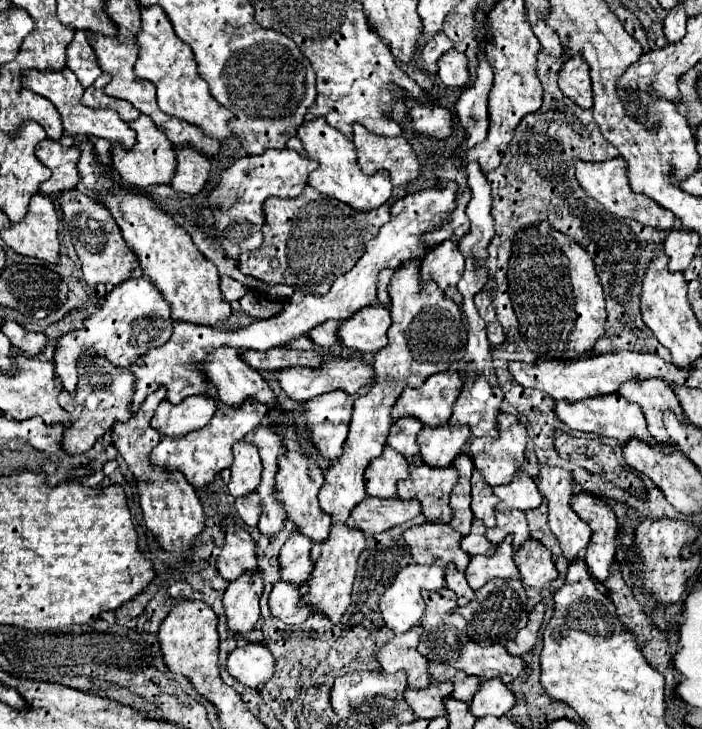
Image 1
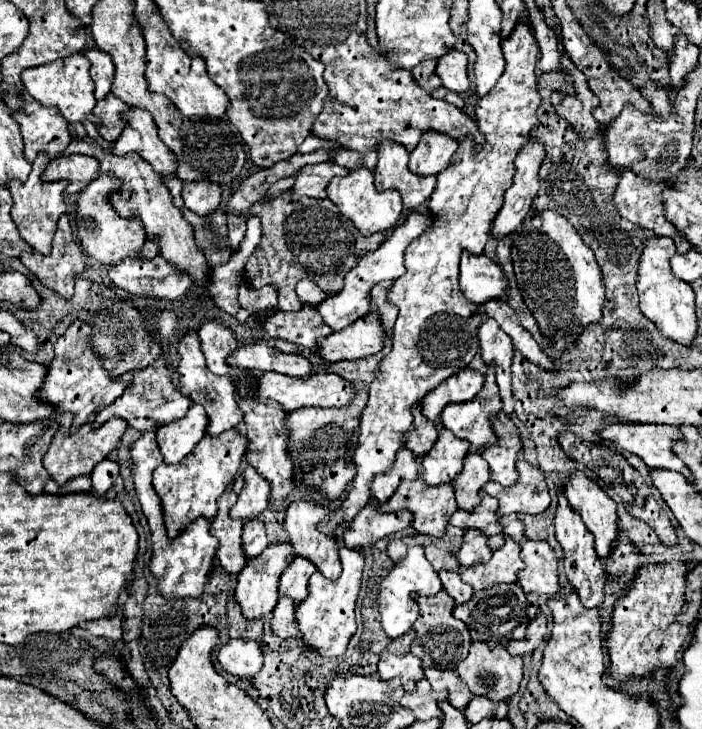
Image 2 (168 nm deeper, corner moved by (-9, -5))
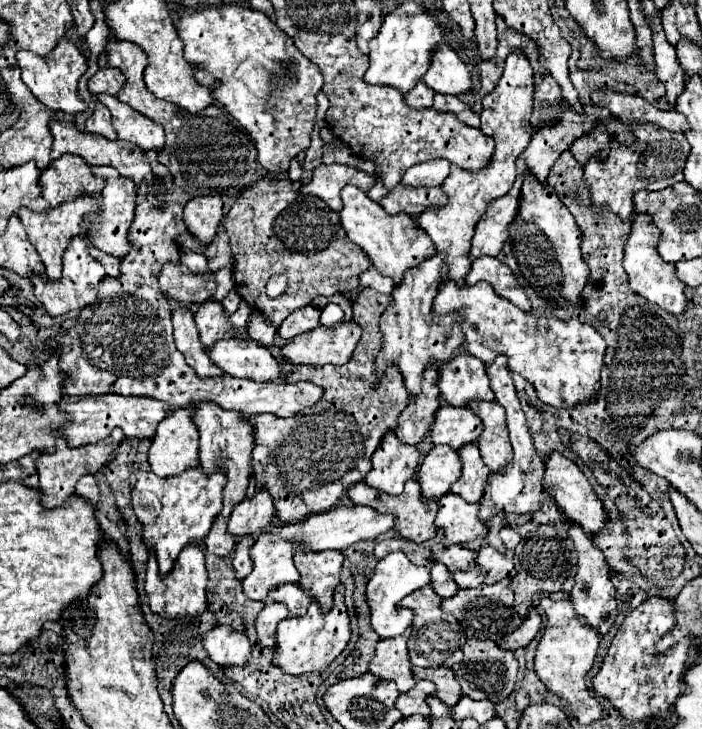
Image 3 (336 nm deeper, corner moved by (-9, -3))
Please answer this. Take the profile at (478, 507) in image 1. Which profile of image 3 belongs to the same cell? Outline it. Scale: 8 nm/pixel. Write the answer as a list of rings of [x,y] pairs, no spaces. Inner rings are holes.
[[[449,492],[437,500],[439,512],[435,524],[445,534],[445,546],[487,536],[487,528],[477,518],[479,503],[469,504],[461,496]]]

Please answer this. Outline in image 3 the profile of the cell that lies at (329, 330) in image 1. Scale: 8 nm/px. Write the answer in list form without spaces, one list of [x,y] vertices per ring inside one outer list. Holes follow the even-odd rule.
[[[305,306],[305,308],[299,308],[297,312],[289,314],[281,328],[279,328],[279,336],[285,338],[285,340],[293,340],[295,336],[303,334],[303,332],[309,332],[313,328],[319,328],[319,310],[313,308],[313,306]]]

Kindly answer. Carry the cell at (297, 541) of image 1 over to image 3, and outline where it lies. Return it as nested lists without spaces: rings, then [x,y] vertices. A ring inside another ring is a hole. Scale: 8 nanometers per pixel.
[[[281,584],[273,592],[269,592],[271,602],[281,602],[287,606],[291,616],[303,616],[311,604],[311,598],[299,584]]]

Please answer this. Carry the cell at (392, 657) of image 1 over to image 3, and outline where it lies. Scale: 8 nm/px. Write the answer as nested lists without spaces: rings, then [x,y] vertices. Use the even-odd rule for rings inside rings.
[[[407,636],[379,640],[379,644],[375,648],[375,656],[369,664],[369,672],[381,680],[395,682],[399,692],[411,690],[415,686],[417,678],[411,672]]]

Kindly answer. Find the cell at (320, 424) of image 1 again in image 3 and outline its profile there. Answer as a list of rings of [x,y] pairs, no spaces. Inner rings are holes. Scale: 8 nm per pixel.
[[[363,288],[363,292],[357,296],[353,302],[353,322],[361,324],[363,336],[353,352],[353,358],[345,366],[295,366],[293,372],[283,376],[285,384],[313,382],[323,388],[325,396],[309,412],[293,418],[277,418],[271,414],[247,418],[255,436],[251,454],[253,478],[261,490],[271,494],[275,514],[281,524],[299,522],[305,516],[331,510],[349,490],[349,486],[367,476],[371,470],[371,454],[379,446],[385,432],[397,428],[397,416],[401,410],[405,410],[409,398],[401,372],[397,372],[393,364],[389,364],[385,372],[377,372],[373,368],[375,356],[381,348],[379,318],[389,306],[389,300],[391,296],[379,294],[373,288]],[[365,395],[377,396],[365,398],[365,408],[363,400],[361,406],[349,406],[349,398],[355,398],[357,402],[359,396]],[[353,420],[361,422],[363,428],[351,424]]]

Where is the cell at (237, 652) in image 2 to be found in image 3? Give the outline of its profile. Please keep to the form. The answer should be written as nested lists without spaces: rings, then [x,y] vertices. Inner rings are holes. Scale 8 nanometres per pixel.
[[[219,624],[205,634],[203,648],[219,666],[239,666],[245,664],[251,656],[251,644],[247,636],[225,624]]]

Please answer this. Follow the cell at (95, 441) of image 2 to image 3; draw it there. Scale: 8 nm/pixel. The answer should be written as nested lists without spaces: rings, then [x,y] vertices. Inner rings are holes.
[[[117,428],[113,430],[105,440],[99,440],[97,444],[87,444],[79,448],[69,448],[63,438],[57,440],[55,452],[53,454],[41,454],[41,458],[35,462],[37,466],[37,476],[39,476],[39,490],[41,490],[41,504],[43,508],[57,508],[61,506],[69,496],[75,494],[75,486],[81,476],[85,474],[97,474],[111,458],[113,450],[121,444],[123,432]]]

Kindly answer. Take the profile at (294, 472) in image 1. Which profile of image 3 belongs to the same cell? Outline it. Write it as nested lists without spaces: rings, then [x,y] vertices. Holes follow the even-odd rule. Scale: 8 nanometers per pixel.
[[[337,550],[297,552],[295,564],[301,572],[299,586],[319,604],[323,612],[333,608],[333,592],[341,578],[343,554]]]

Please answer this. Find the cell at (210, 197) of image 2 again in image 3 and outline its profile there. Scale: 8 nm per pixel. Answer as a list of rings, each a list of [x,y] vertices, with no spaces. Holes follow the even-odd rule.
[[[217,194],[189,200],[183,214],[189,234],[193,234],[193,238],[197,238],[197,242],[205,246],[211,244],[211,240],[215,238],[221,218],[223,218],[223,202]]]

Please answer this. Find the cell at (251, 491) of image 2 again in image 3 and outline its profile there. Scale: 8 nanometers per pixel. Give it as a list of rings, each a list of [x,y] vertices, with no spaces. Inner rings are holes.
[[[257,492],[253,498],[237,504],[229,518],[229,532],[237,538],[265,532],[275,514],[273,500],[267,492]]]

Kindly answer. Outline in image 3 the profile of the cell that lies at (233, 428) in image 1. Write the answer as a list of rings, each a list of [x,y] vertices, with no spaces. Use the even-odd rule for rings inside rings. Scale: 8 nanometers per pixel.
[[[201,468],[187,470],[181,476],[159,478],[153,472],[139,470],[137,482],[131,492],[131,506],[135,510],[137,520],[143,524],[141,540],[155,552],[159,572],[167,576],[179,556],[179,552],[187,544],[199,544],[209,534],[209,528],[215,516],[221,510],[221,492],[225,486],[225,476],[221,472],[213,476],[205,476]]]

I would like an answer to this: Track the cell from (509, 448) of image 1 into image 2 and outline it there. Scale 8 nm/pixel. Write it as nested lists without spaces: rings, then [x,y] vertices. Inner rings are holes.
[[[499,412],[493,420],[495,434],[499,438],[497,446],[485,446],[481,456],[489,462],[491,468],[491,482],[499,482],[501,486],[513,486],[517,482],[517,460],[523,458],[523,446],[521,446],[521,436],[519,428],[513,424],[513,420],[505,414]]]

